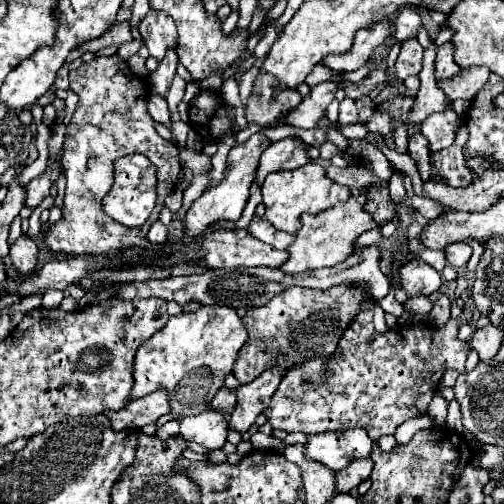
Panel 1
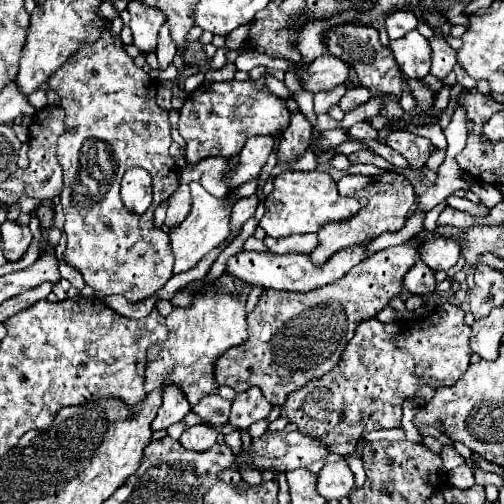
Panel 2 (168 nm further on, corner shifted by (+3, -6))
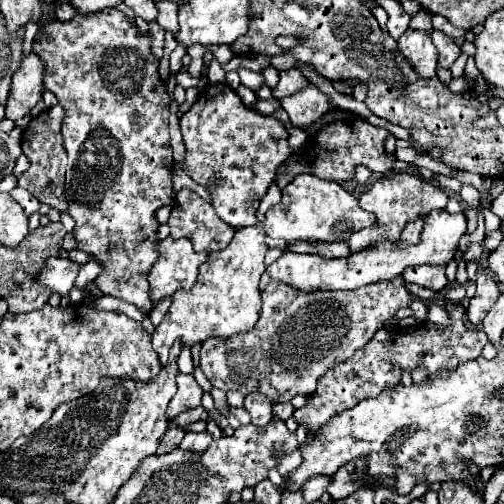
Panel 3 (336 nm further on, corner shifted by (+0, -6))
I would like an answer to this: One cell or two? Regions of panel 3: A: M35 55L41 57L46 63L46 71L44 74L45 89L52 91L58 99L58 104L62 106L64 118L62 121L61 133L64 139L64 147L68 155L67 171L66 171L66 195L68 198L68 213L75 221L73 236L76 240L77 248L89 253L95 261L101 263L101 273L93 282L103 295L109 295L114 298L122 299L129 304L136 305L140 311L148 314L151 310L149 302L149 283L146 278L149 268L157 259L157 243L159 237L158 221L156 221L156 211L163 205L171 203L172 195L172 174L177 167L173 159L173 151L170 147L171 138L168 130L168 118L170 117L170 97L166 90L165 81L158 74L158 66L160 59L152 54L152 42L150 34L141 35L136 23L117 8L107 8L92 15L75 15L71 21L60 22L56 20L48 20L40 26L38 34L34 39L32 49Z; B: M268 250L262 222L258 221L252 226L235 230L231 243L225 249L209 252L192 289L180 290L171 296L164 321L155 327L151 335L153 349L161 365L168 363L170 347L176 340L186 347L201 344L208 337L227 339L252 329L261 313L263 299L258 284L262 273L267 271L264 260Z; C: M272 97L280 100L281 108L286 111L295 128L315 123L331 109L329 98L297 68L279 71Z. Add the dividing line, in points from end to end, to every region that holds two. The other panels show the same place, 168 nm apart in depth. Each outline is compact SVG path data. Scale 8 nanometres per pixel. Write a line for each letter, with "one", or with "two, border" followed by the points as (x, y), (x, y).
A: one
B: one
C: two, border (311, 84), (301, 87), (280, 100)

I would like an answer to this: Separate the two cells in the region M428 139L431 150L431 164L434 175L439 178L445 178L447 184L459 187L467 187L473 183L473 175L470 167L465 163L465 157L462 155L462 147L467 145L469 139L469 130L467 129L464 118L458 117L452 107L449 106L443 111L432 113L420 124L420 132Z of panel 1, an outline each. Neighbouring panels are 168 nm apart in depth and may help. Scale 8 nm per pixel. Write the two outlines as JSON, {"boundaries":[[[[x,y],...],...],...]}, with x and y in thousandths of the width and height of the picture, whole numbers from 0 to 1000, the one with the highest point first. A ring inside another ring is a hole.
{"boundaries":[[[[891,210],[879,220],[857,224],[833,246],[833,262],[853,286],[855,302],[869,302],[901,282],[903,260],[915,234]]],[[[917,234],[905,254],[901,282],[869,302],[855,302],[861,347],[869,355],[881,351],[887,365],[905,373],[927,371],[938,363],[933,331],[925,327],[923,312],[917,308],[917,292],[927,288],[929,276],[931,258]]]]}

